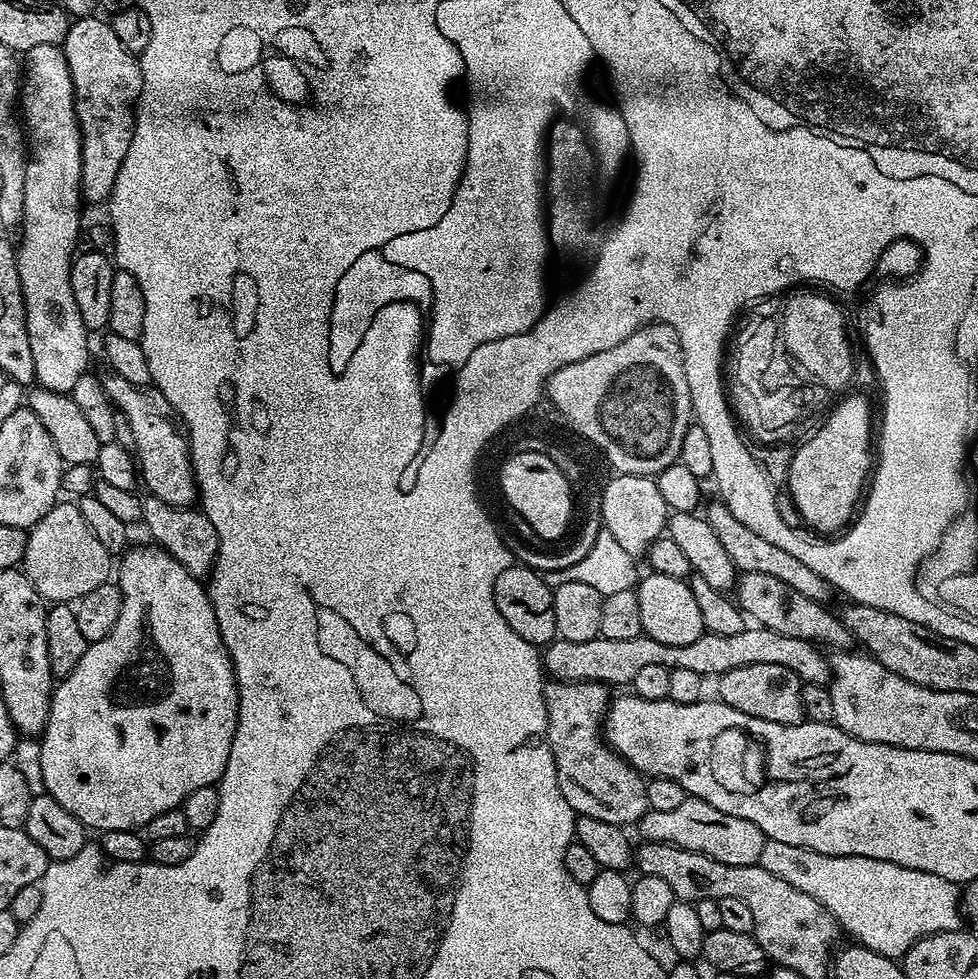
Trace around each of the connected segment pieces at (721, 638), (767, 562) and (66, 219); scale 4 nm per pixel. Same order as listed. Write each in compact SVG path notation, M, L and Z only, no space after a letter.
M745 626L742 634L714 634L705 632L686 646L666 646L649 636L616 640L597 636L590 642L570 642L559 638L547 645L542 652L542 667L552 680L565 680L571 684L598 682L615 686L631 685L634 674L646 666L666 666L670 670L694 670L694 674L705 678L719 678L738 666L758 666L758 662L769 666L786 666L794 670L804 684L827 685L832 678L829 657L810 640L790 638L790 634L778 634L769 628Z
M716 498L716 501L709 506L706 519L710 530L718 534L718 542L722 542L726 554L730 554L730 562L734 562L737 573L770 574L770 578L778 578L778 582L786 582L786 586L798 590L798 594L806 594L806 598L814 598L821 602L831 601L834 589L831 584L825 582L822 574L814 574L810 566L805 566L799 558L791 556L790 550L781 550L779 546L774 546L774 542L766 542L766 538L758 534L756 529L742 526L742 522L734 518L732 511L724 505L723 499Z
M59 44L34 46L34 50L23 53L22 60L26 65L26 71L22 76L18 104L22 109L22 124L26 129L26 194L24 222L19 233L20 244L18 240L16 248L16 265L20 271L20 289L24 295L24 317L26 334L30 338L30 355L33 356L36 367L35 383L41 384L48 394L68 394L71 393L74 382L78 382L78 378L82 378L82 374L90 368L90 330L82 322L82 314L78 314L78 302L74 302L74 290L70 290L70 270L78 252L76 239L79 241L82 236L80 123L76 121L74 82L70 78L70 66L66 62L63 47Z

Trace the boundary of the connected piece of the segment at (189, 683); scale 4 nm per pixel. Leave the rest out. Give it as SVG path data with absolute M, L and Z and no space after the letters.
M151 546L152 548L134 548L129 547L123 553L122 559L118 564L118 583L120 593L122 594L122 614L118 614L118 622L114 626L114 630L110 630L110 634L106 634L106 638L102 638L98 642L89 644L86 654L82 654L82 658L78 662L78 666L74 666L74 670L70 670L70 674L63 677L55 685L52 694L52 705L50 706L50 714L48 721L44 727L42 735L39 737L41 746L41 764L42 779L45 782L45 793L54 798L54 802L59 802L66 810L70 810L70 814L74 814L74 818L78 818L84 823L85 829L92 830L96 828L97 833L106 830L144 830L147 829L148 823L152 821L156 815L162 814L166 810L174 810L181 807L184 800L190 794L194 794L194 790L202 790L202 786L219 785L220 780L224 776L226 770L226 762L230 758L230 746L234 746L234 730L238 726L240 719L238 718L238 685L236 684L236 665L232 663L230 654L226 650L225 644L222 642L222 634L218 630L218 618L214 618L214 606L208 597L207 587L194 574L190 574L190 570L186 570L186 566L182 566L182 562L178 562L178 558L174 558L163 548L159 546Z

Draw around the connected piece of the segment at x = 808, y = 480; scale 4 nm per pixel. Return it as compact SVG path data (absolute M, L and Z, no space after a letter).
M847 396L823 417L824 425L822 420L788 464L788 492L792 495L792 504L816 534L839 533L853 519L874 468L872 408L864 396Z

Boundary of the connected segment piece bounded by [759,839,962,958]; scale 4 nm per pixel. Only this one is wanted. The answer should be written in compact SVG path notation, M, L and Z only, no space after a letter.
M770 839L764 841L759 863L782 882L790 882L802 894L822 902L841 929L852 932L853 941L883 956L902 958L915 940L962 928L961 889L946 878L938 878L938 874L910 870L878 858L827 856Z

